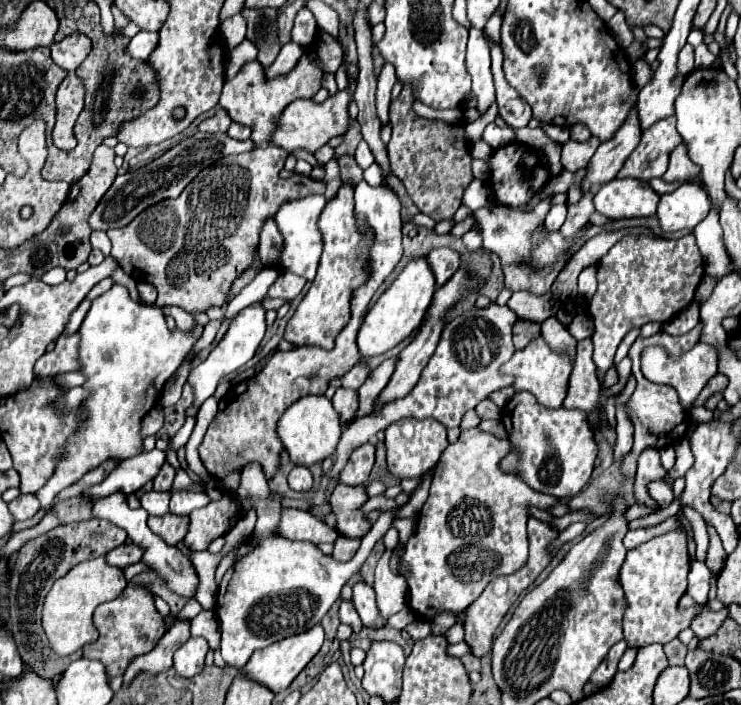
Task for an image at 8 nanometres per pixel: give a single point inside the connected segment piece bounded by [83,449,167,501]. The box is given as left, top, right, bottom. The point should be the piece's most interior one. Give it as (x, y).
(130, 475)

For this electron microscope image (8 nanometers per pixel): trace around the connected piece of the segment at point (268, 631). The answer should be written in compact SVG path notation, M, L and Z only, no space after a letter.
M247 463L243 467L243 477L241 477L241 485L237 491L253 491L257 495L257 525L255 525L255 531L253 531L253 537L255 537L255 543L253 547L249 549L247 555L239 557L231 567L229 571L225 573L225 581L221 581L221 587L219 587L219 593L217 593L217 605L215 605L215 613L217 613L217 619L219 619L219 625L221 625L221 655L223 655L223 661L227 665L233 665L237 669L241 669L251 653L255 649L263 649L271 643L277 643L285 637L291 637L291 635L299 635L299 633L305 633L309 631L311 627L319 625L321 619L325 617L325 613L331 609L331 605L339 599L339 593L341 593L341 587L355 575L359 573L361 565L365 563L365 559L369 557L369 553L373 551L375 543L379 539L383 539L383 535L387 533L387 529L391 527L391 521L393 517L397 515L399 507L395 509L389 509L389 511L383 511L377 519L377 523L371 527L369 535L365 535L361 539L361 547L359 551L355 553L355 557L347 563L341 563L337 561L335 557L331 555L325 555L315 543L311 541L291 541L287 537L283 537L277 527L279 527L279 503L275 501L269 501L269 487L267 487L267 479L265 479L265 473L263 473L263 467L259 463Z

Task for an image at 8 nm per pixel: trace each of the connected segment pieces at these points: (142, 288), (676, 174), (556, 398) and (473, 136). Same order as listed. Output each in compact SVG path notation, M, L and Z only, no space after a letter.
M138 281L137 289L138 292L141 293L141 299L143 299L145 303L153 303L153 301L157 299L157 291L155 291L153 285L149 285L149 283L145 283L145 281Z
M681 143L677 149L673 149L671 159L669 159L669 169L665 171L663 179L669 183L675 183L675 181L691 179L695 175L697 175L697 165L689 159L685 143Z
M539 337L533 343L529 343L525 349L515 351L515 355L501 365L501 375L511 375L513 377L513 389L517 393L527 391L531 395L535 395L537 403L545 405L545 407L561 407L563 399L567 395L567 383L569 383L569 373L571 373L571 363L565 355L553 353L549 349L549 345Z
M493 103L485 114L480 116L477 120L467 122L463 129L467 136L470 139L470 142L477 142L482 138L482 133L485 127L495 121L496 116L498 115L497 103Z

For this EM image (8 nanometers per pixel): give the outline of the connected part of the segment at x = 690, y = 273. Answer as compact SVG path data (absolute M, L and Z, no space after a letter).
M693 235L681 239L623 237L597 263L597 291L587 303L587 313L595 321L595 365L599 377L613 365L613 355L623 337L649 321L665 323L673 311L681 311L694 300L695 289L705 273L705 263Z

